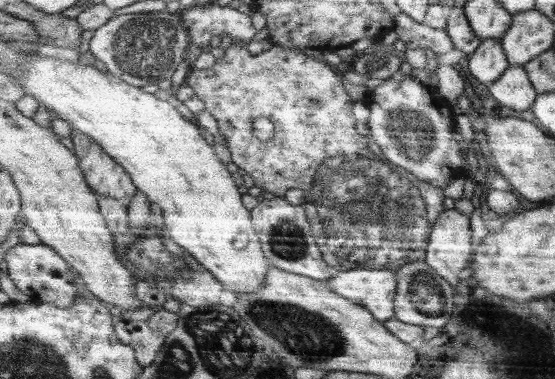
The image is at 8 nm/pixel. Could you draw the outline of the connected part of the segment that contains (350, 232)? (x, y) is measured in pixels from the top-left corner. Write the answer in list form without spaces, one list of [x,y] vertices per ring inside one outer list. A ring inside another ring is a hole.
[[[232,43],[232,46],[226,49],[225,55],[219,57],[215,66],[209,69],[191,70],[187,75],[186,83],[193,86],[197,96],[207,104],[207,111],[218,121],[220,135],[225,138],[232,152],[232,162],[253,178],[255,186],[266,192],[271,192],[277,197],[285,197],[287,190],[290,188],[300,188],[304,191],[305,202],[302,206],[307,212],[309,222],[312,223],[312,235],[317,236],[317,243],[320,244],[321,250],[324,250],[324,261],[329,262],[328,265],[333,266],[337,273],[353,270],[357,266],[377,266],[377,270],[395,270],[393,266],[405,266],[405,262],[417,262],[417,259],[425,261],[428,256],[428,244],[432,228],[436,224],[441,211],[445,209],[443,201],[446,196],[443,194],[441,187],[433,186],[431,183],[417,178],[417,175],[392,164],[383,155],[379,156],[379,154],[369,150],[369,135],[361,136],[355,128],[355,124],[357,124],[355,118],[353,118],[355,100],[351,100],[351,96],[343,88],[341,80],[331,70],[331,66],[325,64],[325,60],[320,57],[309,57],[299,48],[282,47],[277,44],[273,44],[269,50],[252,55],[247,50],[246,45]],[[259,116],[265,116],[275,124],[275,136],[269,141],[258,140],[253,135],[253,124],[255,118],[259,118]]]

